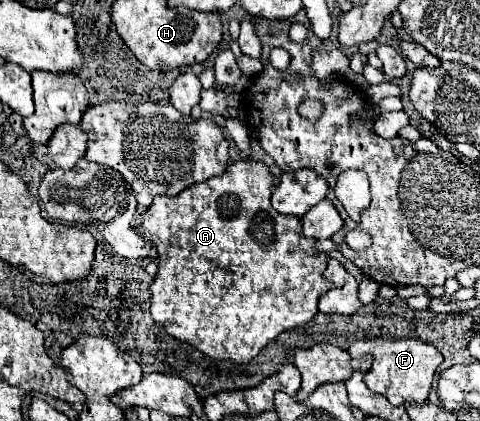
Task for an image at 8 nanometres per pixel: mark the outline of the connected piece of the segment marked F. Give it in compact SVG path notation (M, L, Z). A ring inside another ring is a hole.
M413 337L357 339L349 345L349 353L351 353L351 357L359 357L359 355L365 355L365 353L373 355L373 365L365 373L363 381L373 393L379 393L379 395L387 397L387 401L391 405L403 405L407 401L423 403L431 393L435 371L443 363L443 355L437 347L433 347L431 343L425 343L421 339L413 339Z

